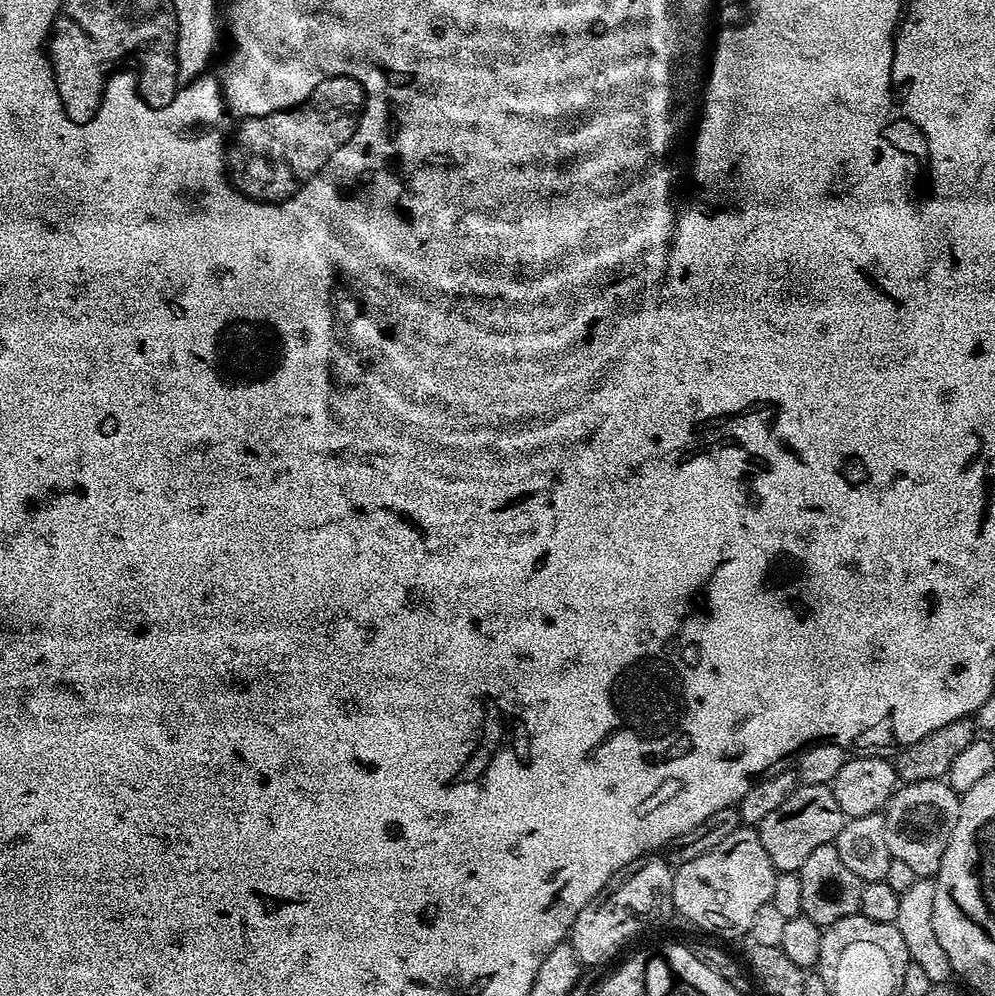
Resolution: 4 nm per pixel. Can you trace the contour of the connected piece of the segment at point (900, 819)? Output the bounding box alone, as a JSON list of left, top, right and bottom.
[883,779,960,878]

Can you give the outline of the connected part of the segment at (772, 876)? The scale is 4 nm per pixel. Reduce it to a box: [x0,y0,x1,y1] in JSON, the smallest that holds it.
[674,826,777,936]

